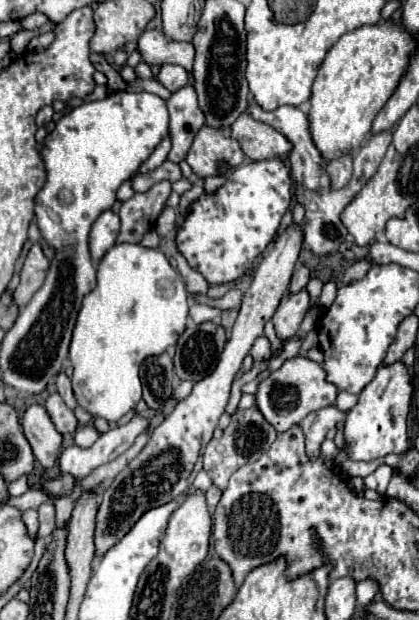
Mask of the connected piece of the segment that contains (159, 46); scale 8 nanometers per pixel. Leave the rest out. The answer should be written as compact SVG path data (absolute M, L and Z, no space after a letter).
M145 31L139 37L139 51L149 65L163 65L163 63L177 63L187 69L193 81L193 57L195 49L191 43L175 43L167 39L161 31Z

